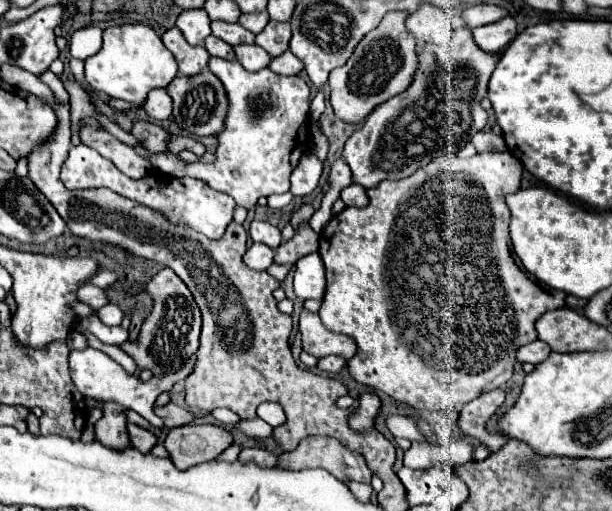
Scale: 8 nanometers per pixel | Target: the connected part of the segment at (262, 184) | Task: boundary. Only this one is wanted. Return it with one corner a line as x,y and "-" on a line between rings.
212,57
208,63
210,71
222,81
230,107
224,119
224,129
218,133
218,147
216,147
216,161
206,165
202,161
184,163
174,153
150,155
142,147
134,147
142,157
146,157
158,171
174,177
196,177
208,183
212,189
230,195
238,205
250,209
256,205
260,197
268,197
272,193
286,193
290,189
290,175
298,167
304,153
310,153
310,87
300,77
280,77
270,69
262,69
258,73
246,71
238,61
224,61

